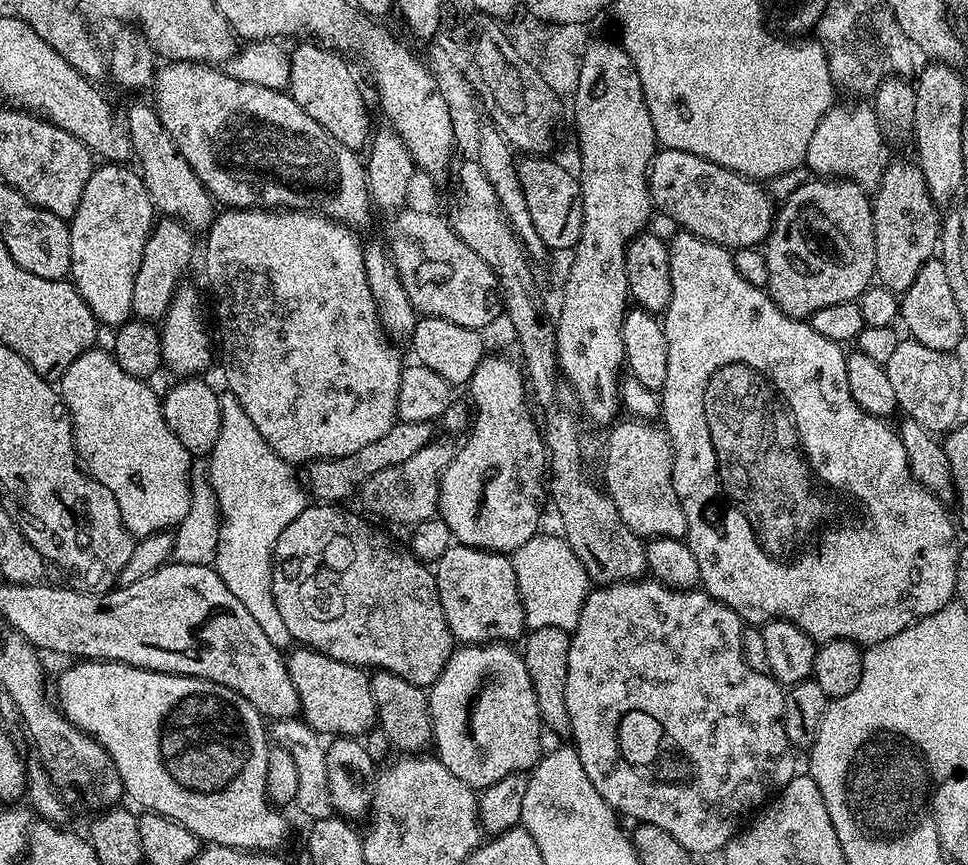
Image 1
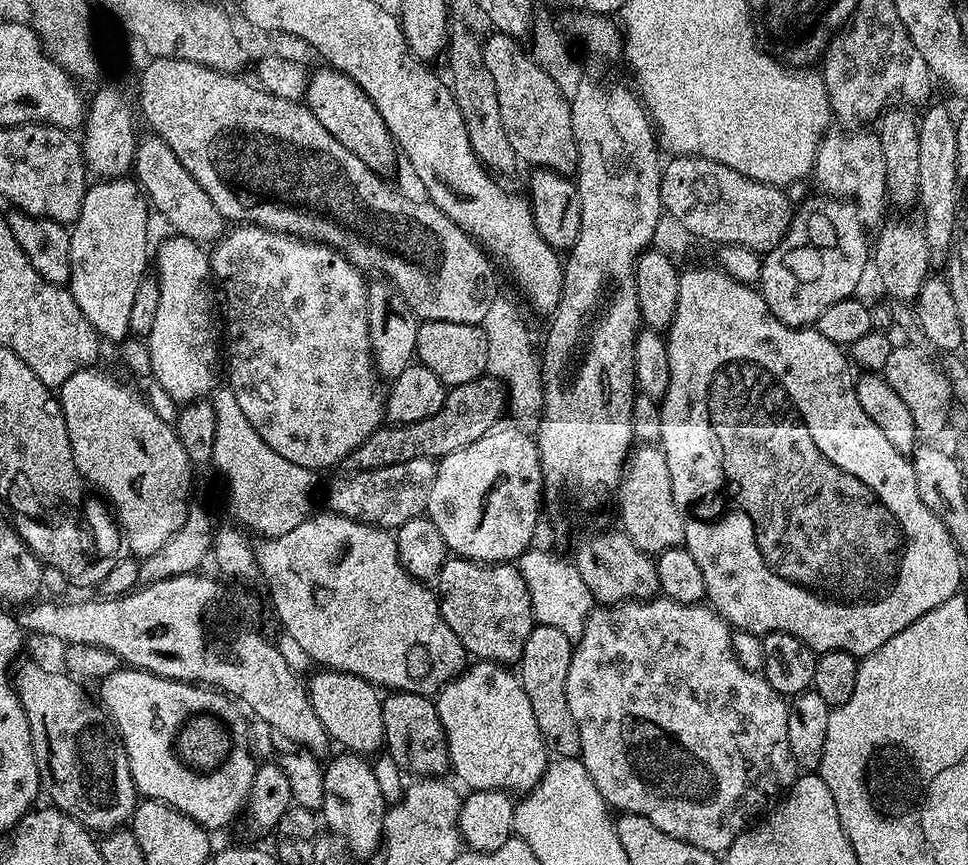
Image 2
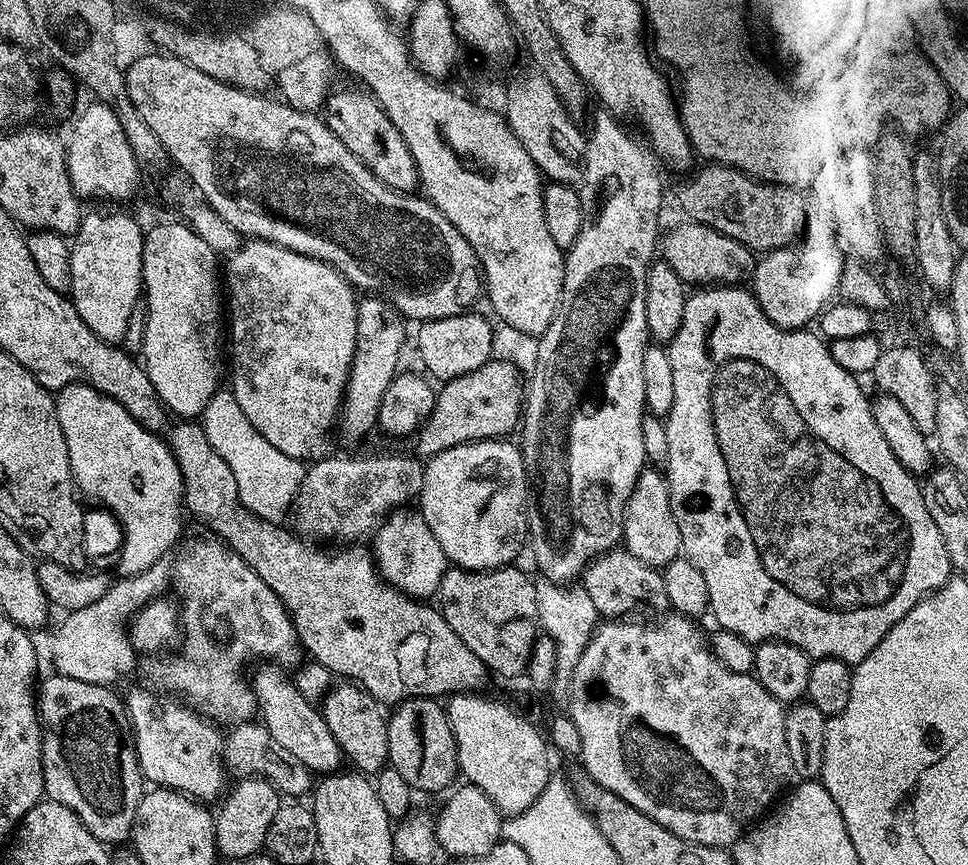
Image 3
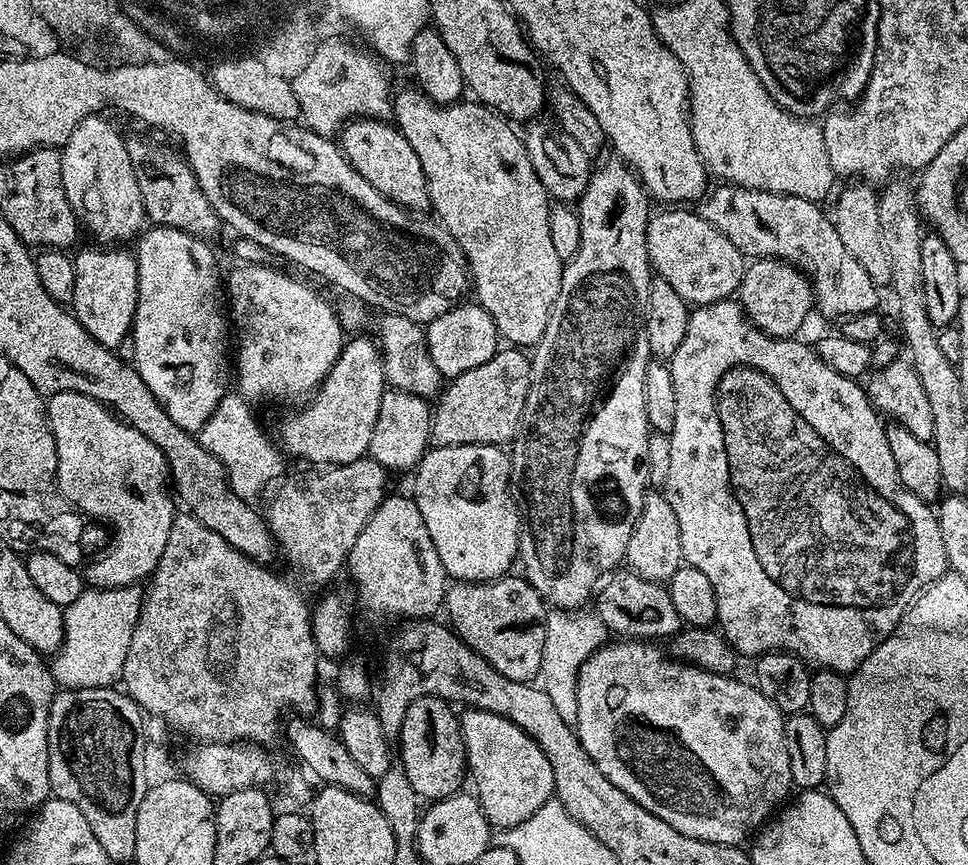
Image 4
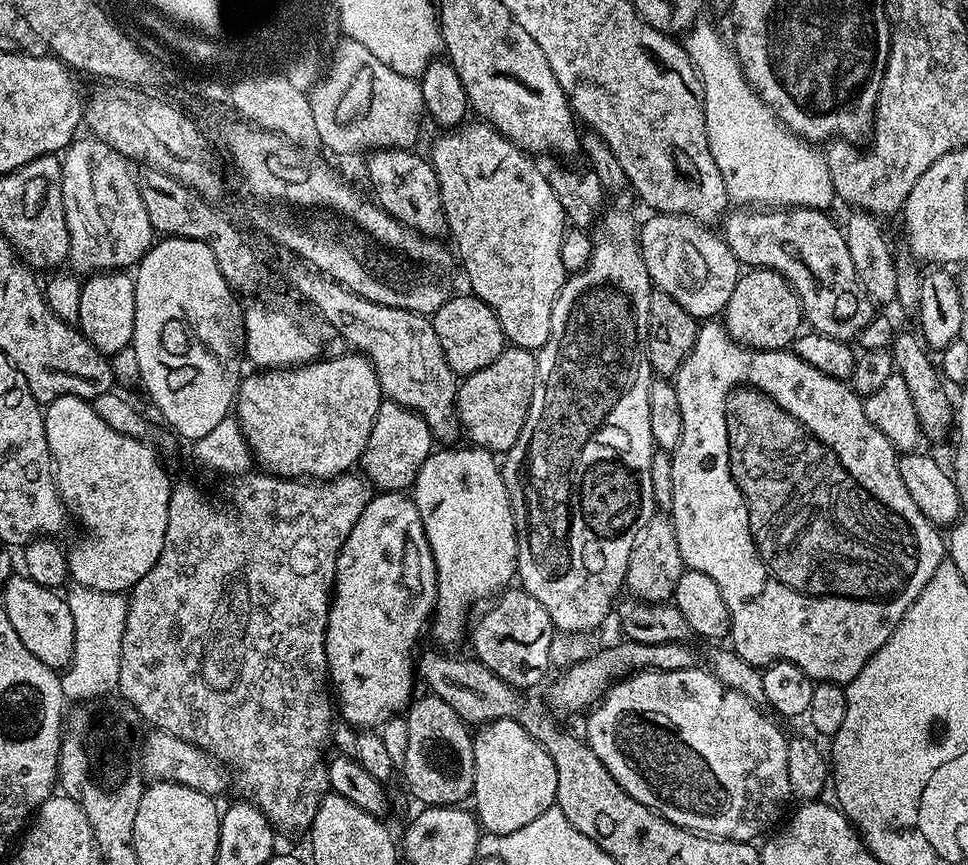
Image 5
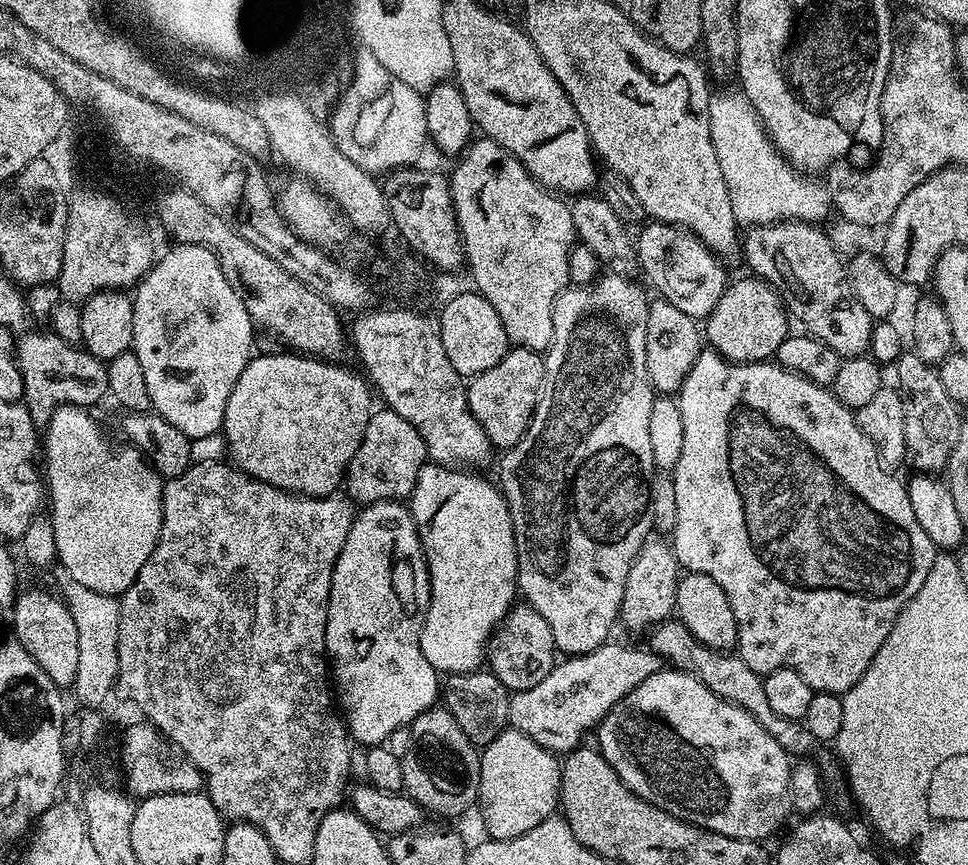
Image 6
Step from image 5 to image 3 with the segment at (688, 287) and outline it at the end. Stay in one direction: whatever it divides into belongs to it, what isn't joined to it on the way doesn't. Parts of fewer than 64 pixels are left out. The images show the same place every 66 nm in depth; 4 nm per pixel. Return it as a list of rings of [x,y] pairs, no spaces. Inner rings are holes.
[[[684,222],[684,225],[674,229],[665,240],[663,237],[660,252],[663,261],[670,265],[680,280],[690,286],[737,285],[743,281],[743,277],[751,277],[756,261],[755,253],[746,245],[695,222]]]

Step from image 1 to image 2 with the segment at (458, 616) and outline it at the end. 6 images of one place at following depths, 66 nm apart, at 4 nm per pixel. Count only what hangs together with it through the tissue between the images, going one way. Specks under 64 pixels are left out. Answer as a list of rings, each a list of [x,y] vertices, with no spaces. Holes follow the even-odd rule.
[[[448,558],[441,566],[434,588],[438,593],[442,618],[446,618],[446,626],[454,630],[465,652],[471,654],[477,661],[491,660],[494,664],[505,666],[515,665],[519,661],[526,638],[530,637],[534,617],[528,584],[515,563],[482,564],[478,560]]]

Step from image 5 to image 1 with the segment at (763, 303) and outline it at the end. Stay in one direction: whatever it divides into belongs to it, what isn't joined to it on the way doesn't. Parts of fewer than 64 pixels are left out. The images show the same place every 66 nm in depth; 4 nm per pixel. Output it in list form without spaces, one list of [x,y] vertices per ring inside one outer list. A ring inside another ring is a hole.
[[[811,178],[779,205],[763,253],[769,267],[766,291],[787,316],[811,318],[822,306],[859,301],[876,274],[874,218],[869,193],[853,180]]]

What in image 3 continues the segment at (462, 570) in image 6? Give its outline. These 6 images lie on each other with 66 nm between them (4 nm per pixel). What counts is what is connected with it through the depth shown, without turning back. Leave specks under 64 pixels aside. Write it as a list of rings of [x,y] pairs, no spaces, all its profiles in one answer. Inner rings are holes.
[[[511,439],[475,440],[442,450],[436,456],[427,457],[424,464],[424,485],[418,497],[418,512],[424,516],[427,526],[438,538],[445,557],[457,568],[473,572],[486,572],[513,563],[520,551],[525,551],[530,540],[530,477],[524,465],[524,453],[519,443]]]

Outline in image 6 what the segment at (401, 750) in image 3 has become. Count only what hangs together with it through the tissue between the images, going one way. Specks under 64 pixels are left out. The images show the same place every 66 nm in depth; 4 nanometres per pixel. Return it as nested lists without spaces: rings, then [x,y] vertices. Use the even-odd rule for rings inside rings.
[[[432,707],[411,723],[408,752],[402,763],[403,791],[425,813],[460,816],[480,799],[480,752],[447,707]]]

